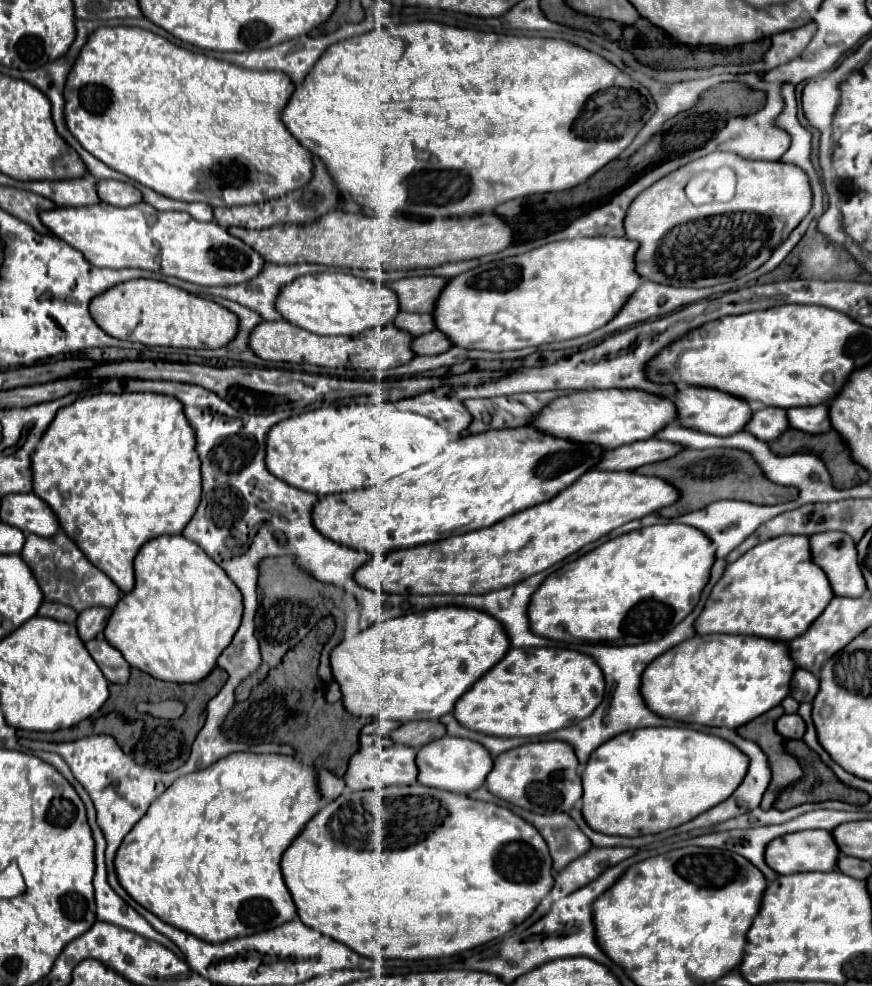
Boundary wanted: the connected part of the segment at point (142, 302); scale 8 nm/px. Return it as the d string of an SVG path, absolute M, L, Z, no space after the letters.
M130 280L110 288L92 300L90 312L110 336L118 340L142 342L146 346L174 346L174 348L222 348L228 346L238 332L240 322L234 312L220 304L190 294L182 288L160 280Z

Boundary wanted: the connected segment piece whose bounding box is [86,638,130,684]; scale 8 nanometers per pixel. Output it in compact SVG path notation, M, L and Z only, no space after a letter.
M94 638L86 642L86 648L90 656L96 660L108 682L112 684L126 684L130 678L130 664L124 660L124 656L110 646L104 638Z

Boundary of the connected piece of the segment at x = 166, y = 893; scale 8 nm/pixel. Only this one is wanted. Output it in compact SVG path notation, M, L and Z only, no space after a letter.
M236 752L230 754L216 764L212 764L208 770L200 770L188 776L182 776L160 796L160 800L155 800L148 808L146 814L140 819L140 824L132 828L132 832L124 838L124 844L116 852L116 874L124 890L146 910L154 912L160 920L194 934L200 940L206 942L224 942L232 940L236 936L248 936L256 932L266 932L268 928L276 928L280 924L286 924L288 920L294 920L296 914L296 904L284 884L282 870L280 870L280 860L286 848L294 842L294 838L304 830L308 820L312 820L314 814L322 810L326 802L320 800L320 792L316 792L316 766L302 760L300 756L286 756L286 754L254 754L254 752Z

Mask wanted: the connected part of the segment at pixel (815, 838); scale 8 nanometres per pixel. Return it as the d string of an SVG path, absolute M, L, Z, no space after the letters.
M802 830L776 838L766 848L766 862L778 874L834 870L840 850L828 830Z

